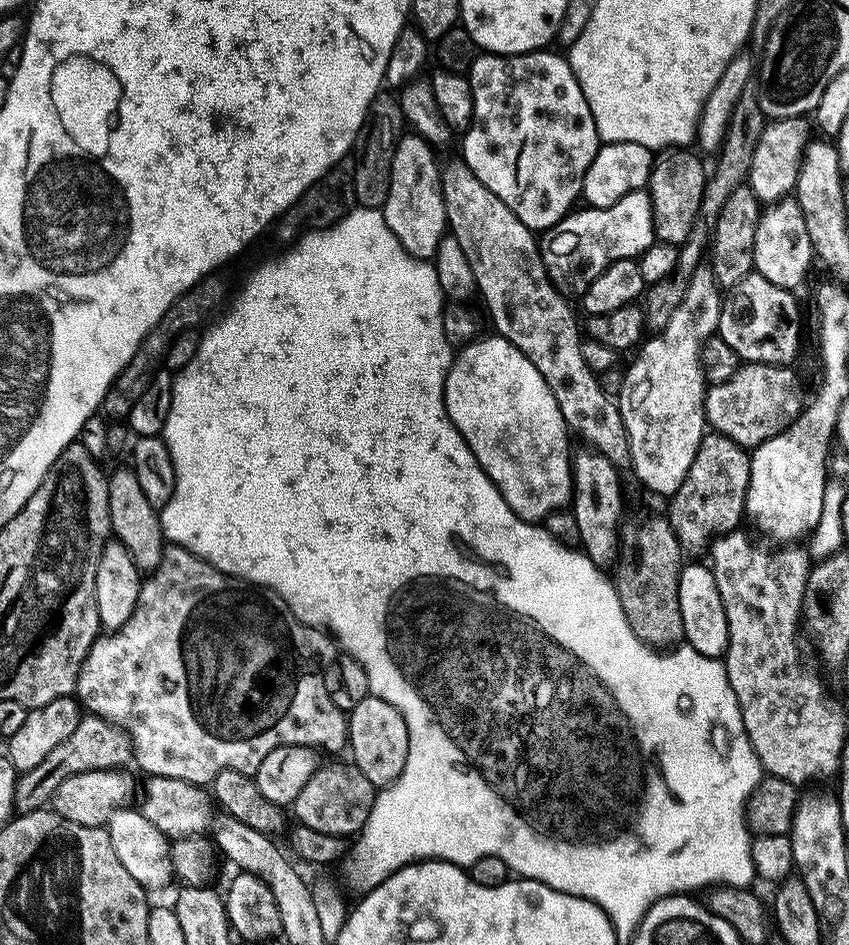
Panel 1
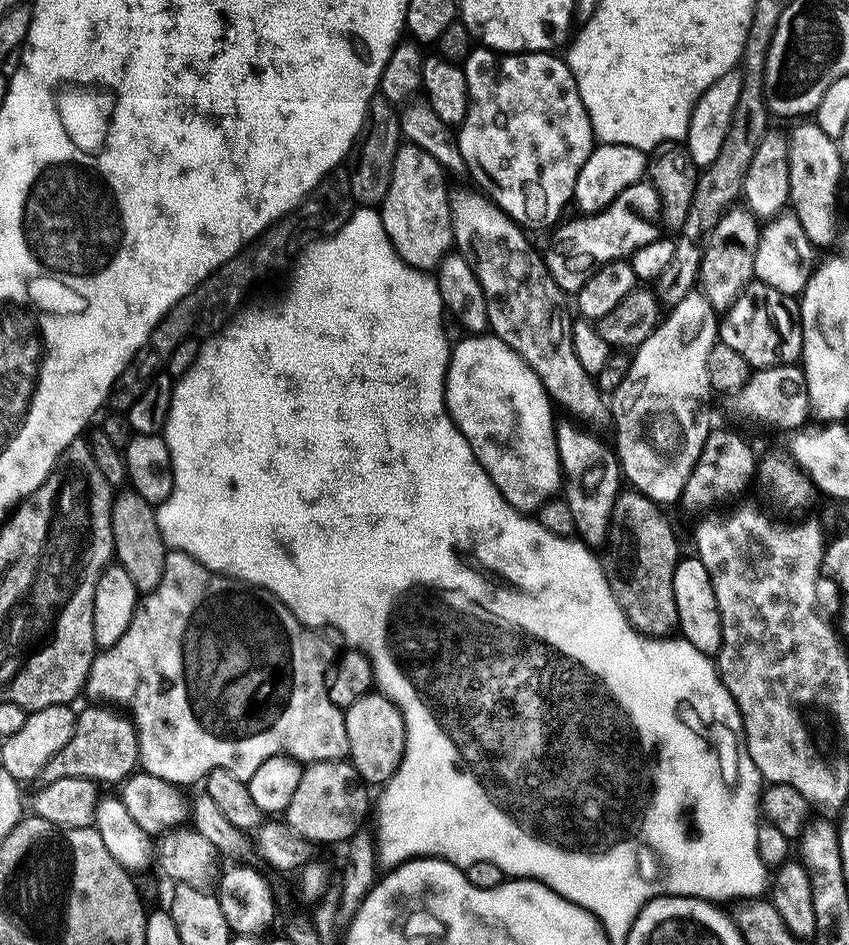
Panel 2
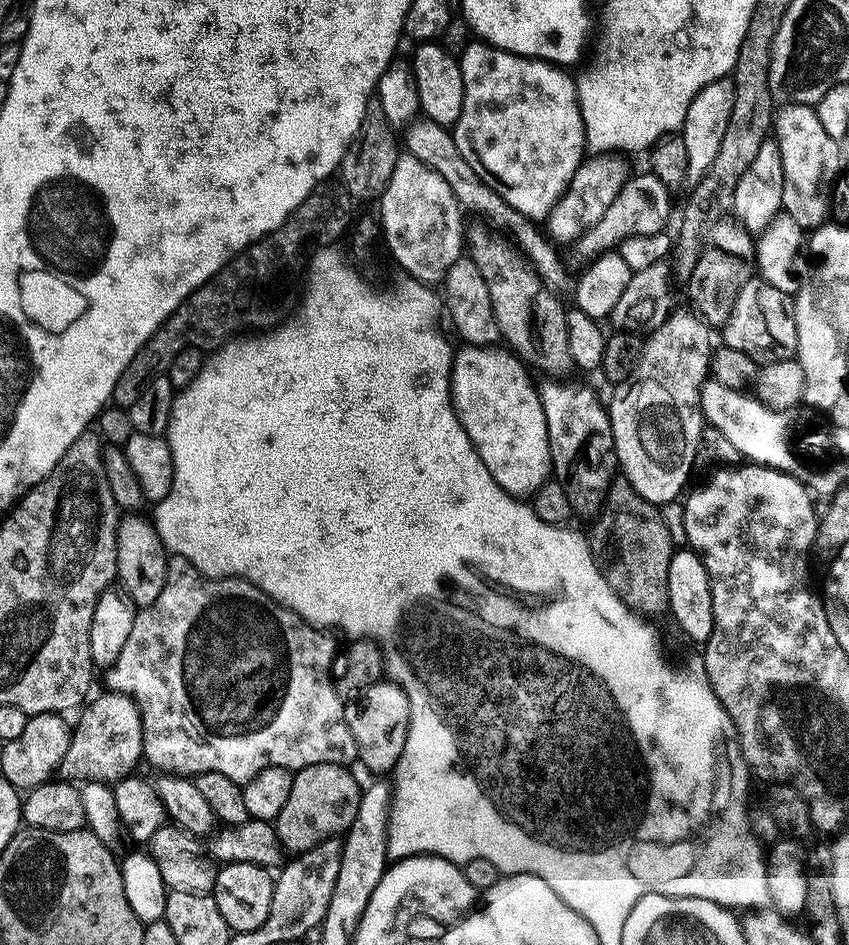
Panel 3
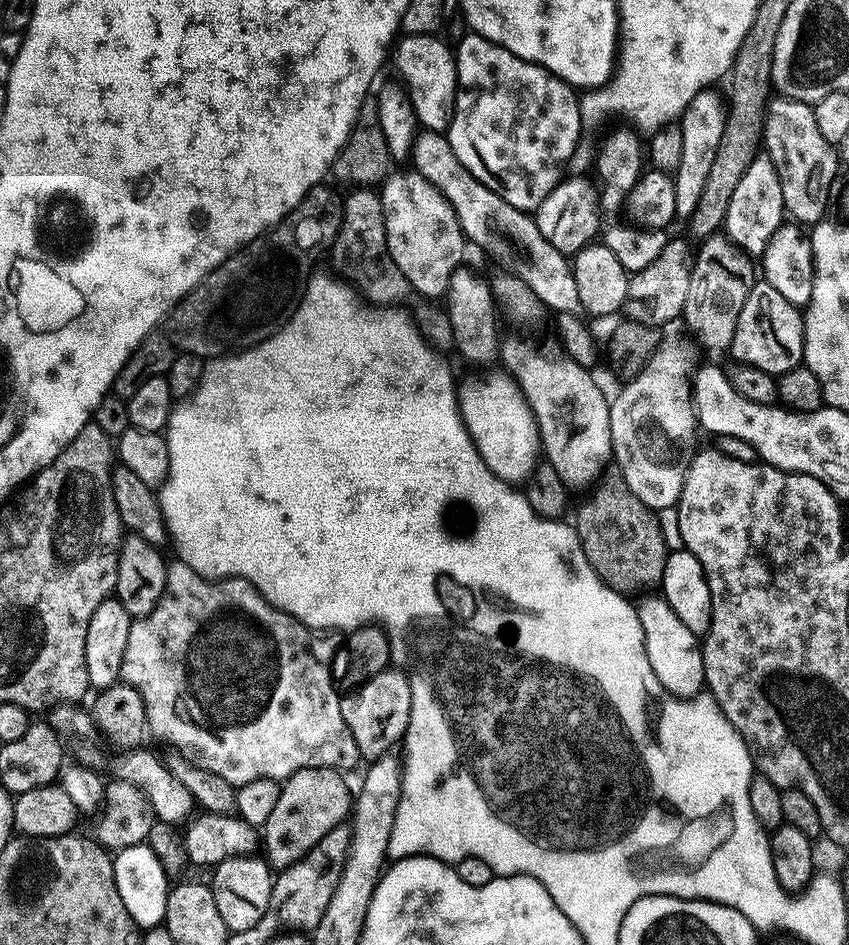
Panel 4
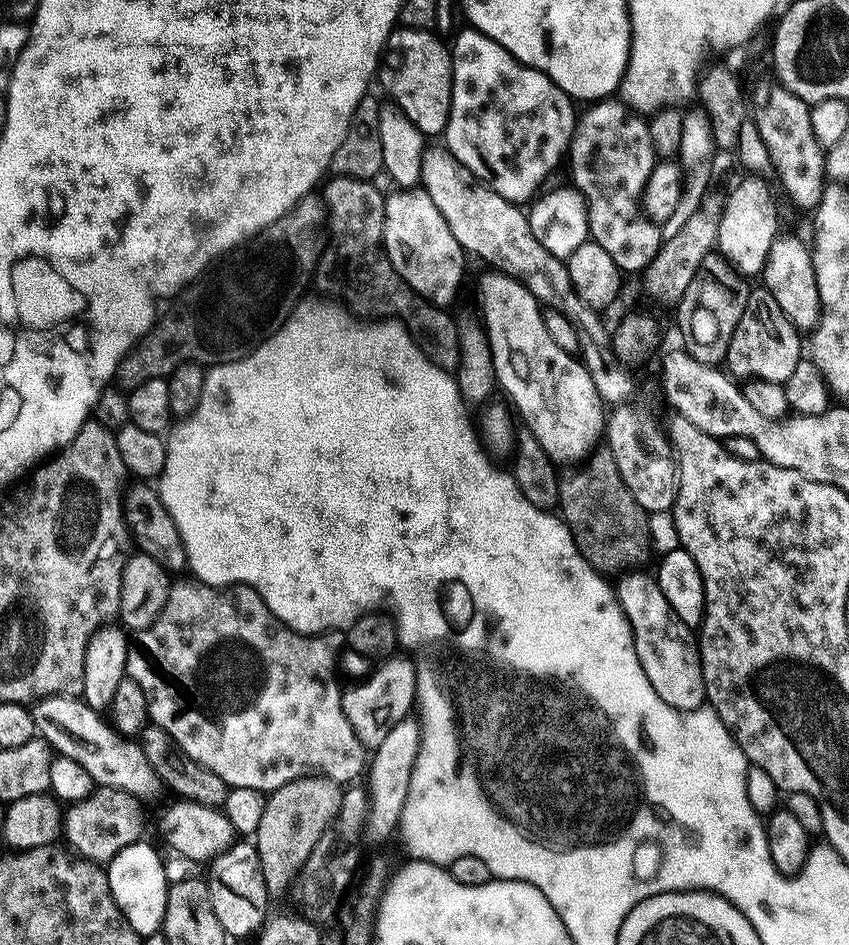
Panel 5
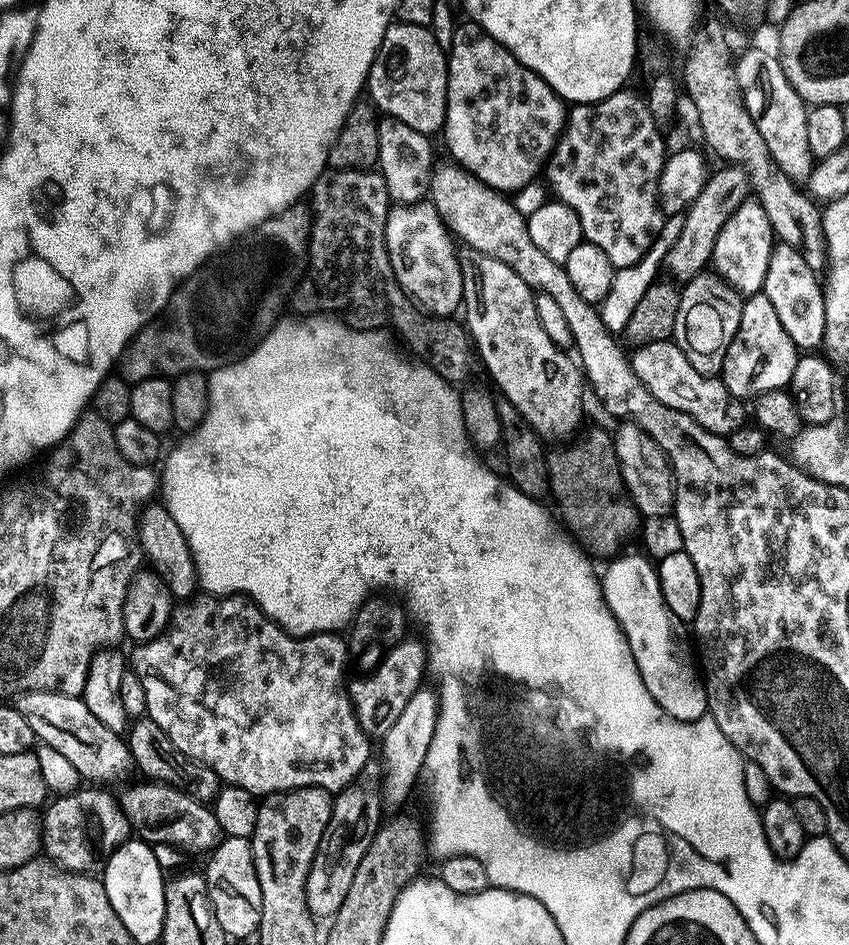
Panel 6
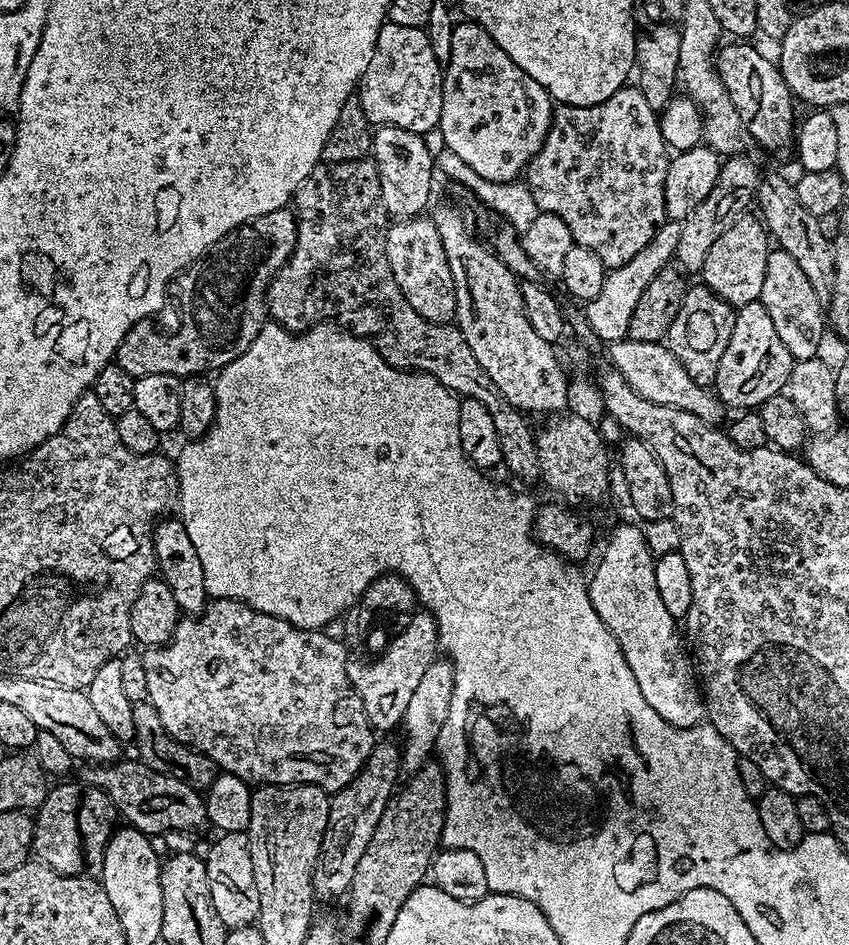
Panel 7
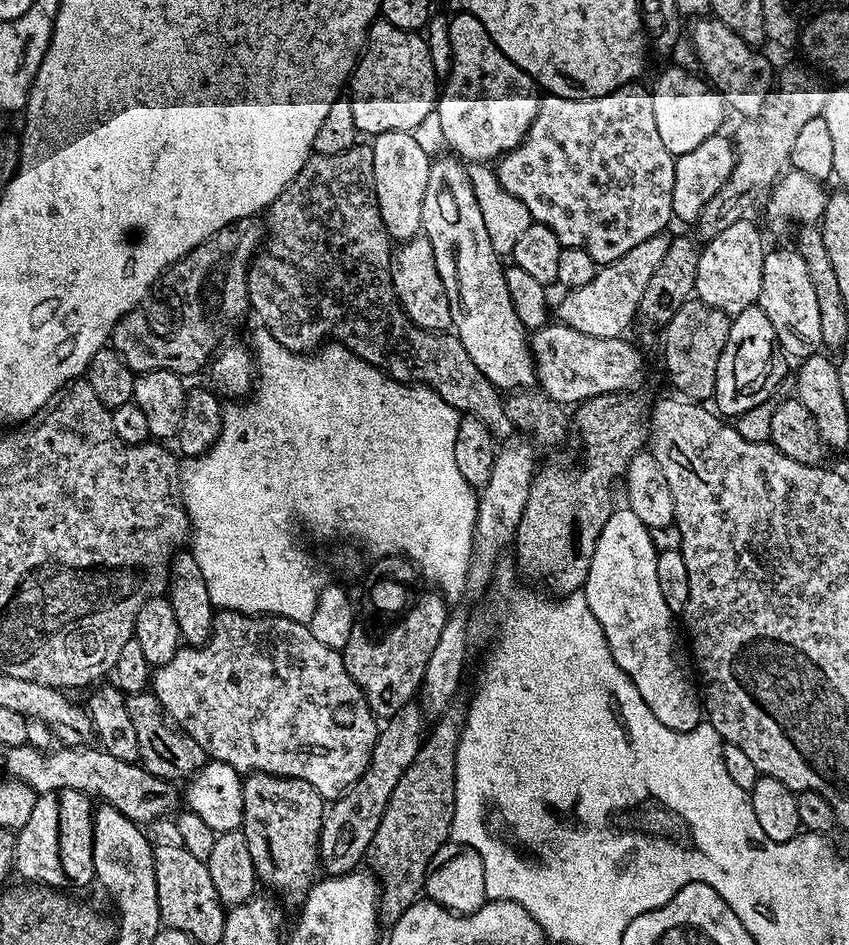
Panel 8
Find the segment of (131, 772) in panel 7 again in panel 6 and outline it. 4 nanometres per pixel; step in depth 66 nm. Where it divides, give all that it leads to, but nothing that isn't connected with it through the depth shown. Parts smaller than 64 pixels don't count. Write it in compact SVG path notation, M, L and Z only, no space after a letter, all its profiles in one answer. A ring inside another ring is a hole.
M143 782L119 793L120 805L128 815L129 823L138 831L139 839L153 845L173 844L188 852L211 853L220 843L222 833L215 811L207 803L194 799L170 782Z

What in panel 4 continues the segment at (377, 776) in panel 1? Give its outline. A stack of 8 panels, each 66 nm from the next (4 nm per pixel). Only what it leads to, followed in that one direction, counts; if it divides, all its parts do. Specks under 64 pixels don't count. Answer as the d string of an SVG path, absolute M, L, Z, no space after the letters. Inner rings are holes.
M386 670L370 678L360 688L341 695L342 718L365 761L373 762L387 757L391 753L388 751L403 741L410 722L411 705L408 678L399 670Z

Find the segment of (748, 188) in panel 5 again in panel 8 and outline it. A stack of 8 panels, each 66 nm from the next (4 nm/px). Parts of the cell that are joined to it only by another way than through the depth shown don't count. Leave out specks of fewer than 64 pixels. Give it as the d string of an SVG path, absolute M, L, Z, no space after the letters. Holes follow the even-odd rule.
M748 218L734 222L700 249L695 299L722 310L729 318L757 303L762 290L762 266L766 255L764 240Z

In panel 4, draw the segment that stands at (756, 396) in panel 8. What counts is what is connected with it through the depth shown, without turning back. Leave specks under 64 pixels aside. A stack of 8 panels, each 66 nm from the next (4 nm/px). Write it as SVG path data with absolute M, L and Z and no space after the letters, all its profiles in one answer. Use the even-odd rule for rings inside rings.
M766 282L753 283L748 297L738 310L731 355L733 361L771 374L787 374L801 367L804 359L804 318L801 309L782 298L774 286Z

